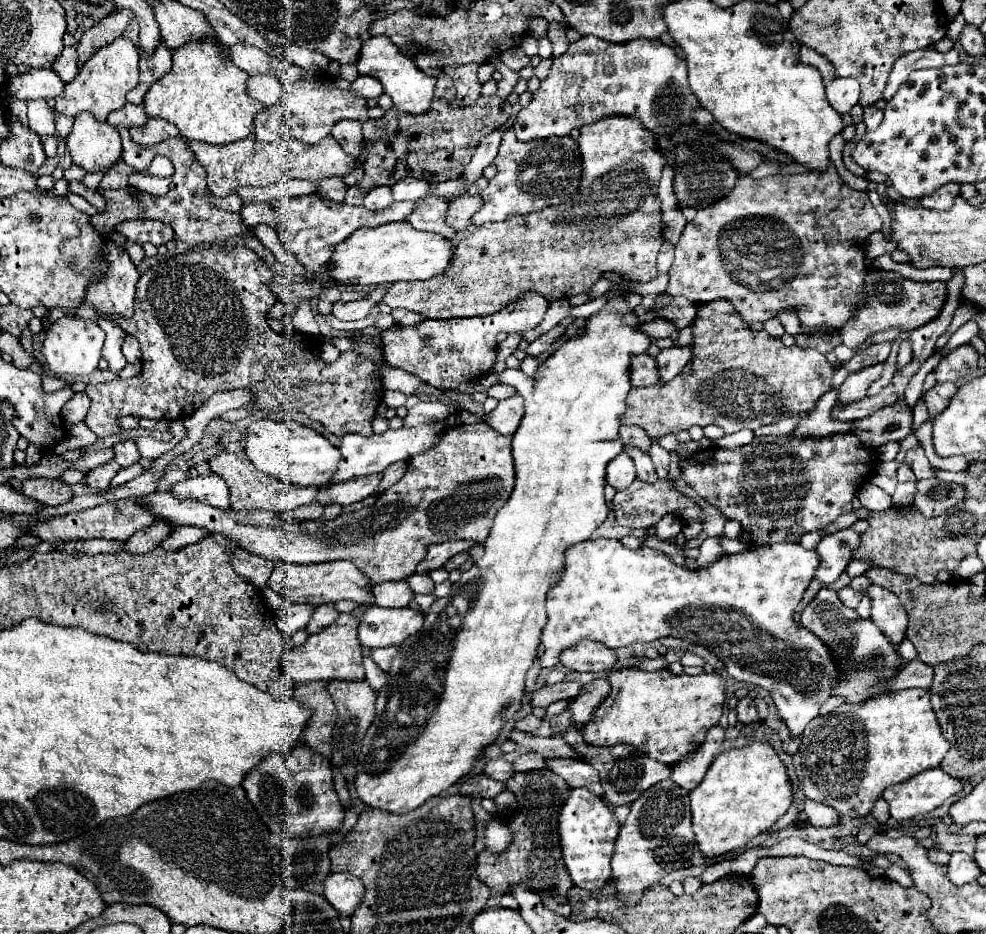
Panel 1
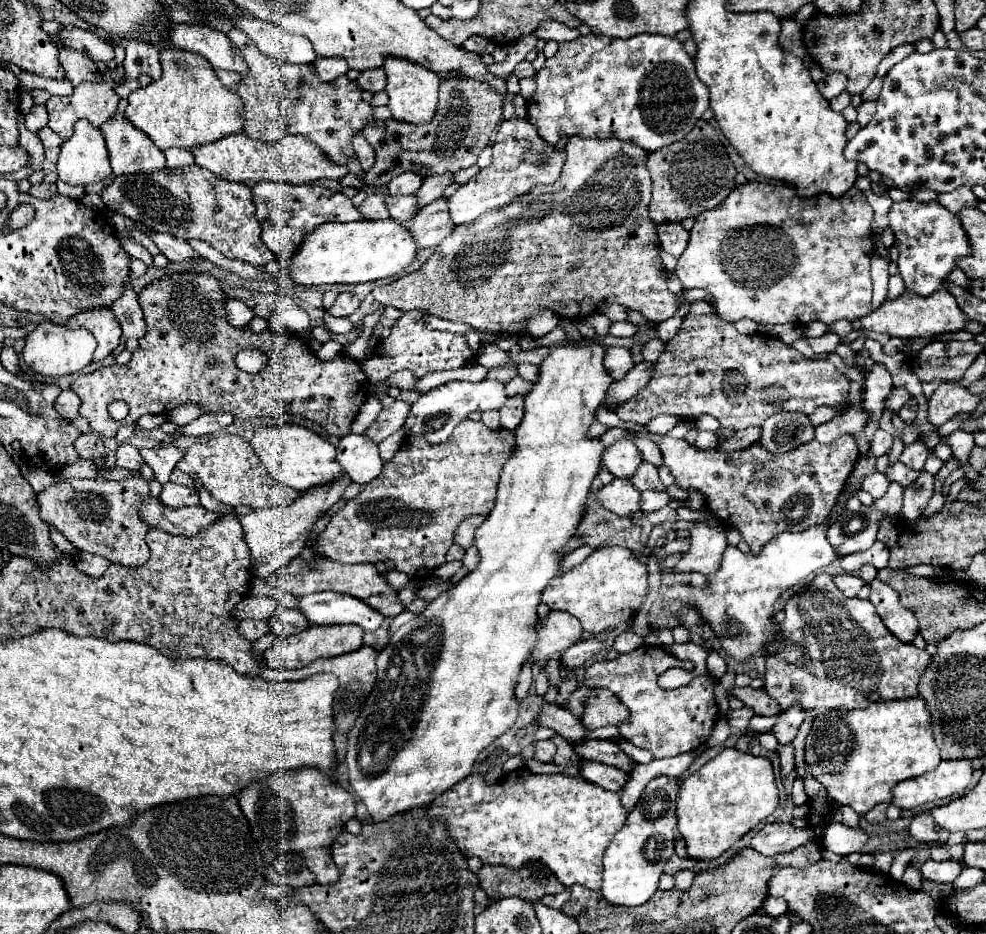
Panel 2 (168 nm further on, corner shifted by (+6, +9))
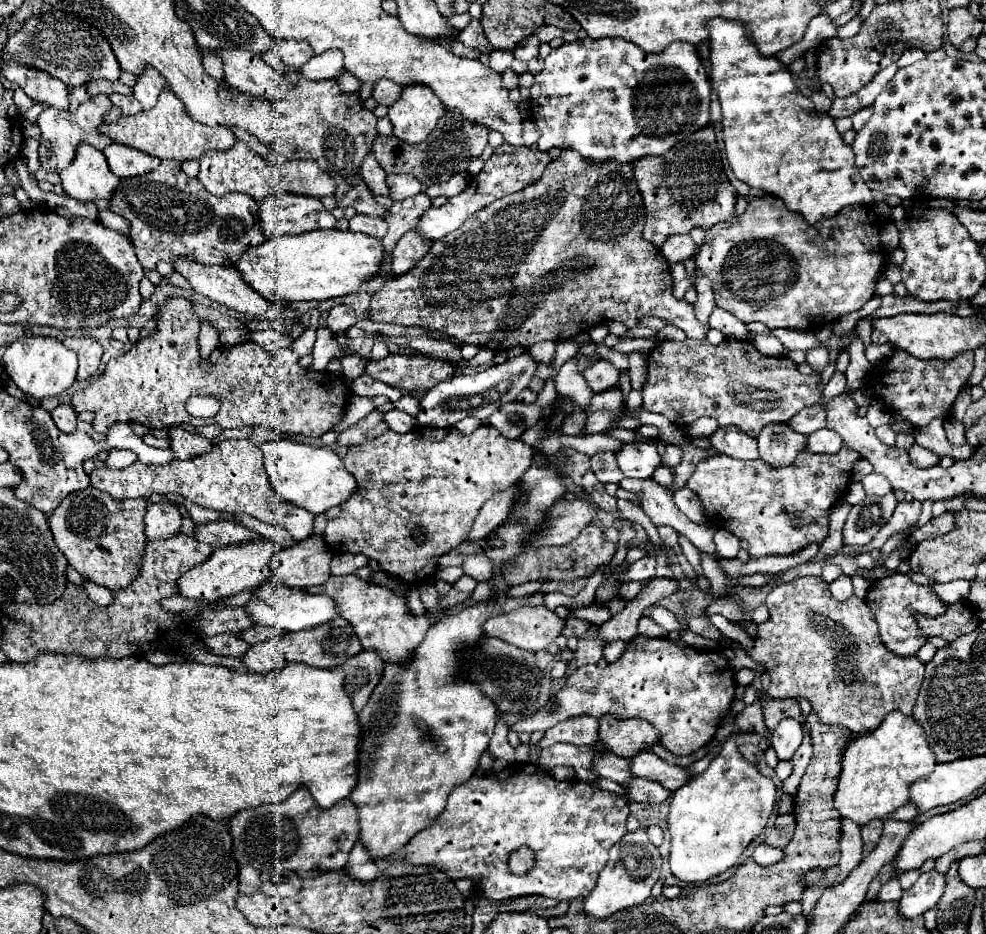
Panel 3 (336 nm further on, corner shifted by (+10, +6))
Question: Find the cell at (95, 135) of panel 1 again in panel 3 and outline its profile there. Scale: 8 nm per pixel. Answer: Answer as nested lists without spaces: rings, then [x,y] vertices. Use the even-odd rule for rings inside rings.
[[[87,142],[77,146],[73,162],[59,172],[63,190],[77,200],[111,198],[119,178],[111,174],[103,152]]]

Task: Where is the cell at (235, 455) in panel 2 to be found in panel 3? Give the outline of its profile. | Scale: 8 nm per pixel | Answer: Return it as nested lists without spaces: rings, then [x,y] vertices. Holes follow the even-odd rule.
[[[223,440],[211,448],[211,452],[201,454],[191,460],[175,460],[163,466],[133,462],[127,468],[97,468],[91,472],[91,486],[111,494],[117,500],[123,498],[149,498],[153,492],[157,494],[179,494],[181,498],[199,504],[203,508],[233,512],[233,514],[249,514],[261,522],[269,522],[273,526],[281,526],[293,534],[299,542],[313,534],[313,514],[285,502],[271,486],[263,466],[263,454],[251,440]]]

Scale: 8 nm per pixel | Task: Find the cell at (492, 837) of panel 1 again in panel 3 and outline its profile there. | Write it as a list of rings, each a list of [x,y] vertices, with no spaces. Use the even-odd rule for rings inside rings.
[[[511,764],[503,772],[473,776],[469,782],[453,788],[445,810],[433,820],[433,826],[417,832],[407,842],[405,854],[411,866],[435,866],[445,870],[453,880],[471,878],[475,890],[491,900],[529,894],[541,894],[555,900],[585,898],[595,888],[597,876],[607,862],[609,848],[627,832],[627,814],[627,802],[609,790],[597,790],[583,780],[555,780],[537,764]],[[519,846],[529,846],[535,852],[535,866],[523,876],[515,876],[507,868],[509,854]]]

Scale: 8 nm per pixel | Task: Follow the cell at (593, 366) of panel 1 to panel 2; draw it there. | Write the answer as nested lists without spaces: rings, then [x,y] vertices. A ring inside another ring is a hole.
[[[597,343],[551,349],[551,355],[539,367],[539,381],[533,385],[533,391],[529,395],[525,395],[525,415],[523,415],[521,425],[513,431],[515,439],[517,439],[517,449],[503,467],[495,507],[489,513],[489,517],[485,519],[485,523],[475,531],[477,549],[481,555],[477,569],[471,571],[467,577],[463,577],[455,587],[441,593],[435,601],[431,601],[427,605],[427,609],[423,613],[419,613],[415,619],[411,619],[403,627],[399,627],[391,635],[391,643],[377,655],[377,681],[375,681],[375,687],[369,693],[355,725],[347,731],[347,755],[345,755],[345,763],[349,769],[349,785],[355,791],[355,795],[365,803],[371,819],[375,819],[375,821],[387,821],[393,815],[407,813],[411,809],[417,809],[419,805],[429,805],[437,795],[441,795],[443,791],[449,791],[449,787],[457,785],[461,779],[467,779],[471,775],[473,765],[477,763],[481,751],[487,749],[497,737],[501,737],[517,719],[519,703],[515,699],[515,685],[517,685],[519,671],[521,671],[523,663],[529,659],[531,649],[537,641],[535,627],[537,627],[537,605],[541,603],[541,591],[555,577],[555,571],[559,569],[559,563],[563,557],[557,551],[577,533],[577,527],[587,511],[587,497],[589,497],[591,481],[595,479],[595,475],[601,469],[601,453],[605,449],[603,441],[589,439],[587,429],[595,421],[595,409],[603,403],[605,391],[613,381],[603,367],[603,355],[605,355],[605,347],[597,345]]]

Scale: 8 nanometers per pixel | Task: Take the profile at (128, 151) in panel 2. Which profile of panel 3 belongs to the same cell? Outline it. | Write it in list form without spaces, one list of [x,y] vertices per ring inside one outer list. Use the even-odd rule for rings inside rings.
[[[111,142],[103,150],[103,154],[109,162],[111,172],[119,178],[131,178],[131,176],[147,174],[149,170],[155,170],[161,164],[159,158],[151,158],[149,154],[143,154],[141,150],[123,146],[119,142]]]

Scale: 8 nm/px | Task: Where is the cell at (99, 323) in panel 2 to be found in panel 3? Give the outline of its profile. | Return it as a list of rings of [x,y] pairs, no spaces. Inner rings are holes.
[[[73,336],[73,338],[65,338],[63,344],[79,354],[77,380],[85,380],[85,378],[89,378],[91,374],[97,372],[101,356],[103,356],[103,346],[95,338]]]

